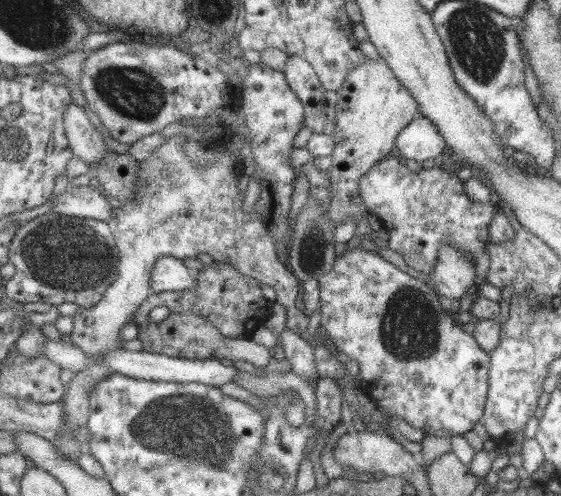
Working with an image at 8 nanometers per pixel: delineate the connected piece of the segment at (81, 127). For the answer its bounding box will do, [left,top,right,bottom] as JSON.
[63,101,105,166]

